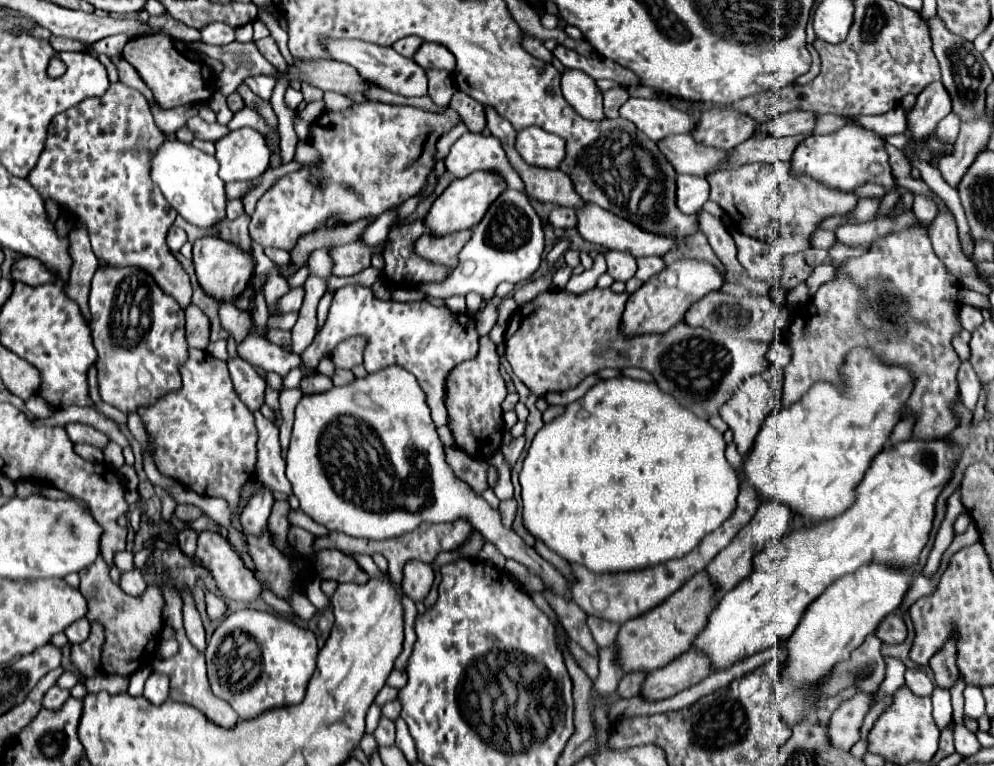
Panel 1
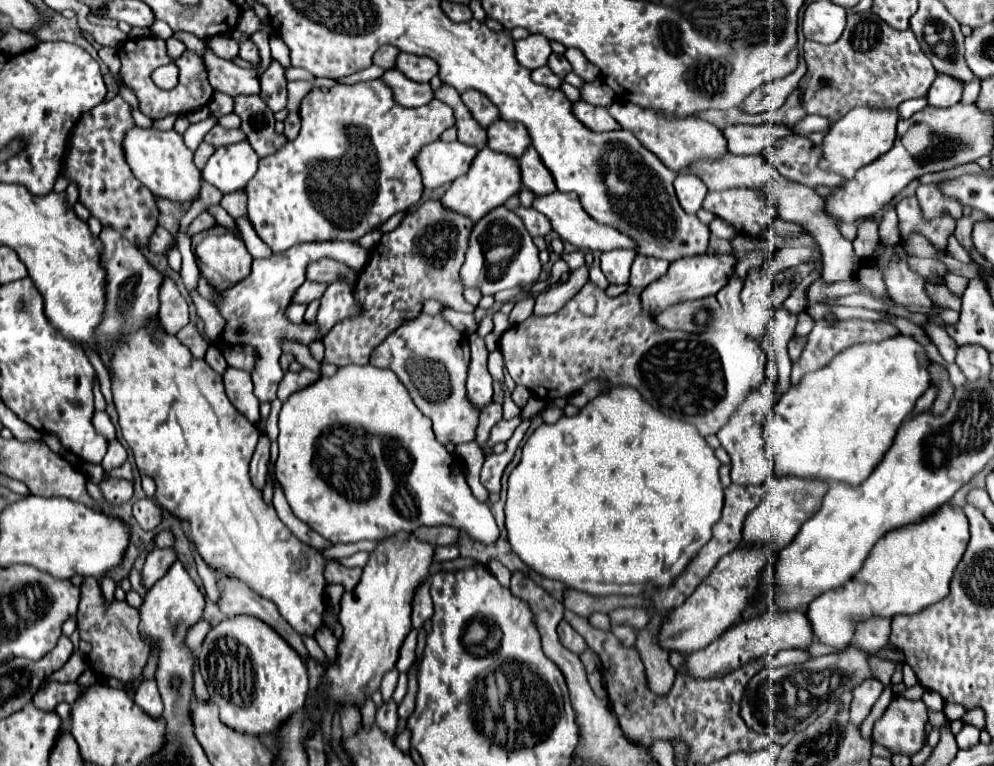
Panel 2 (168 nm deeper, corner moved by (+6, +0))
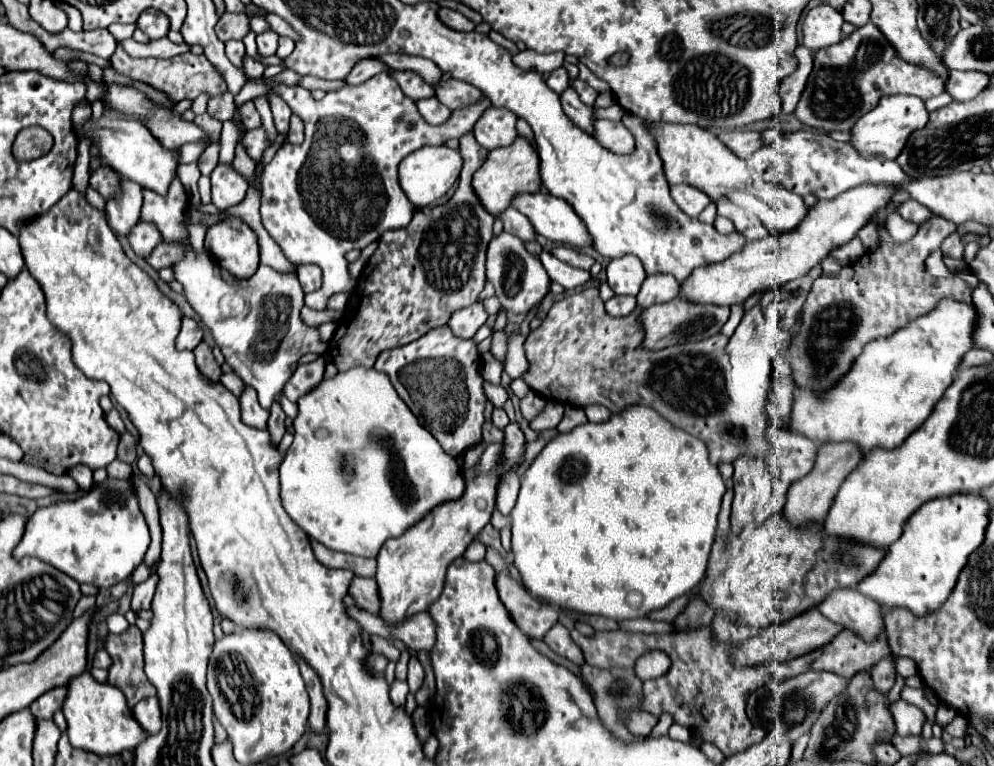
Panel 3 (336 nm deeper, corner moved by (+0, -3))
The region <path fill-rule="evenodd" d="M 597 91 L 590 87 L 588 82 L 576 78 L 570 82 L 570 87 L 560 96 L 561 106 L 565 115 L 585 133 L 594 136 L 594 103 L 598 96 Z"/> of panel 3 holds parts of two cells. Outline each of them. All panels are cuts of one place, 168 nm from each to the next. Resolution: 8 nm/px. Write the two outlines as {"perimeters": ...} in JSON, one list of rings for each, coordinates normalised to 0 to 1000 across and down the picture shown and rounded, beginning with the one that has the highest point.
{"perimeters":[[[[579,102],[573,107],[573,114],[576,114],[577,119],[582,124],[582,129],[585,129],[589,137],[594,140],[598,138],[603,120],[599,119],[597,114],[594,114],[592,107]]],[[[572,114],[563,125],[564,138],[568,150],[572,153],[579,164],[585,167],[589,174],[598,178],[598,159],[600,151],[598,150],[598,140],[589,137],[582,129],[582,124],[577,119],[576,114]]]]}

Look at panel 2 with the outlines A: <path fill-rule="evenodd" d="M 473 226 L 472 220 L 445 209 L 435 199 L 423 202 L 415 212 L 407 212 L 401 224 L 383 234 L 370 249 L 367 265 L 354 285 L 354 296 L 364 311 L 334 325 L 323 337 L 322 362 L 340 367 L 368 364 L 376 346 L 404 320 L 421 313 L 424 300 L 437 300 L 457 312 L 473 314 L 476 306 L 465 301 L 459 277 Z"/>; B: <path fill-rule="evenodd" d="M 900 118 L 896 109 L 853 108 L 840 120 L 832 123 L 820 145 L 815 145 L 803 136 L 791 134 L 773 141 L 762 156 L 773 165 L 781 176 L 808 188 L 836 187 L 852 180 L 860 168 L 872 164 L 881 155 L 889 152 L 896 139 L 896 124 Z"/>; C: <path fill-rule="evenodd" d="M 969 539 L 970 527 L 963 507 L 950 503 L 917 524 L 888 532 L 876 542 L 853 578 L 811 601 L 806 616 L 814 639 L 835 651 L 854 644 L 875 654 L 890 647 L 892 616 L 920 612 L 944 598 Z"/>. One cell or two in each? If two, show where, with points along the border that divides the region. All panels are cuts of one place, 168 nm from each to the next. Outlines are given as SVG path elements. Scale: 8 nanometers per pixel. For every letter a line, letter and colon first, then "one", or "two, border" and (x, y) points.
A: one
B: two, border (820, 145), (821, 154), (817, 164), (825, 170), (836, 172), (844, 180)
C: two, border (891, 618), (873, 617), (862, 621), (854, 631), (853, 643)

